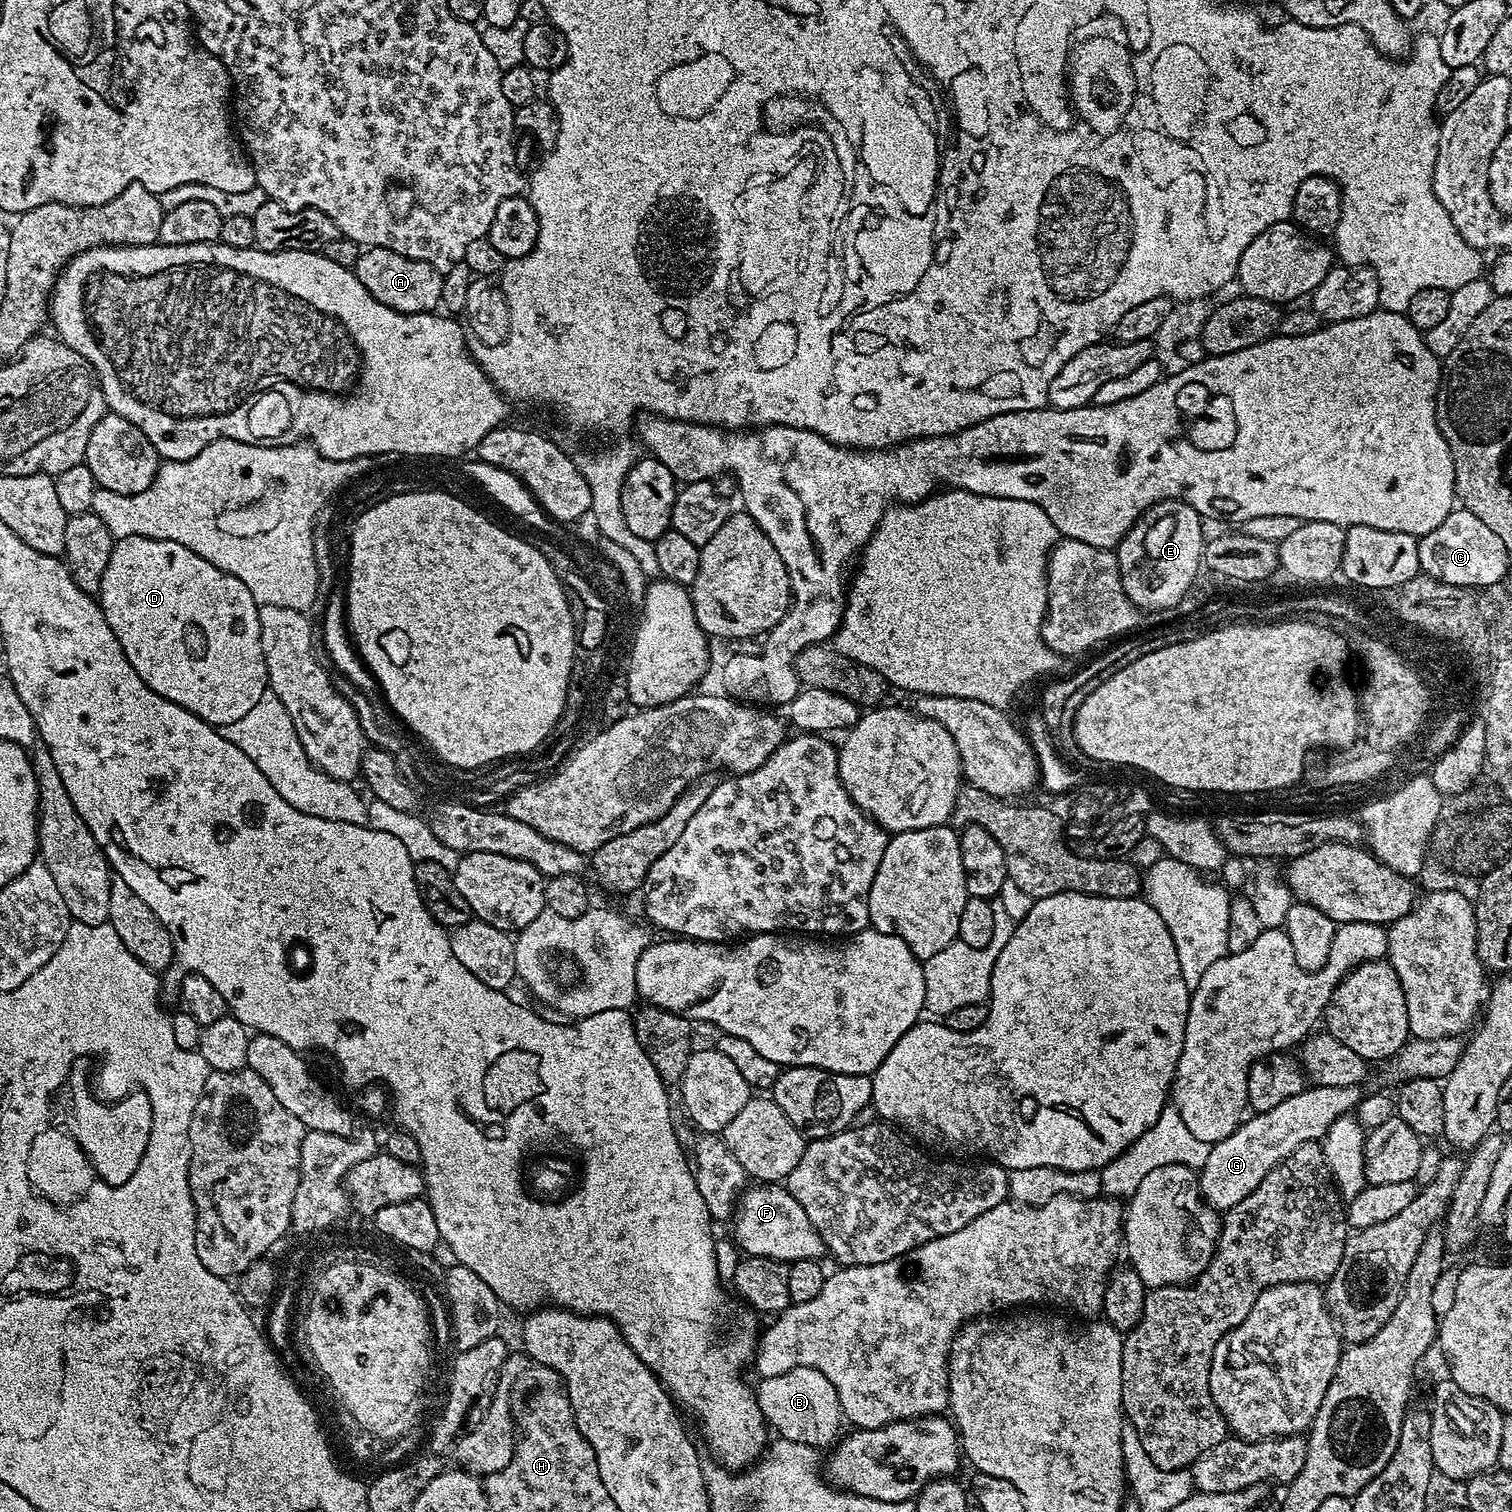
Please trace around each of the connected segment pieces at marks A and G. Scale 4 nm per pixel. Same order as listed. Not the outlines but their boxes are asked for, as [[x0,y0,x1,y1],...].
[[354,247,444,314],[1199,1086,1362,1210]]

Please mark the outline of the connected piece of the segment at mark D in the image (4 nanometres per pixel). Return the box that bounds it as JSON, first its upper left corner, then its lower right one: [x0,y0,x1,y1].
[98,536,269,726]

